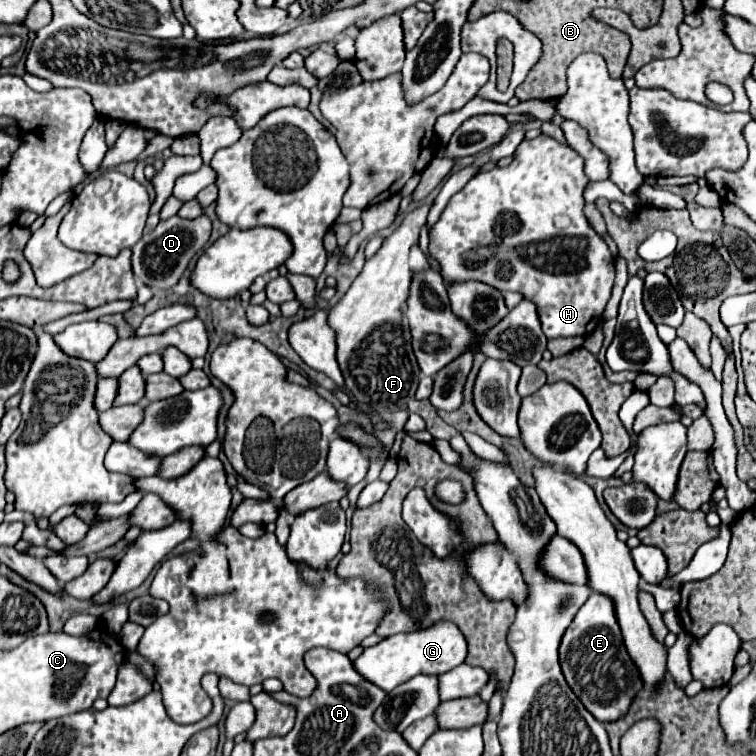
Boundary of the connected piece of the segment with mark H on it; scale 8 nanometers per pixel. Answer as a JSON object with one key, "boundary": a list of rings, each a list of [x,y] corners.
{"boundary":[[[547,135],[521,141],[511,165],[477,173],[443,209],[439,221],[429,229],[429,255],[441,265],[445,285],[481,281],[497,291],[517,291],[535,303],[543,333],[551,337],[591,335],[599,325],[615,281],[615,259],[587,217],[583,215],[583,189],[589,179],[583,173],[583,159]]]}

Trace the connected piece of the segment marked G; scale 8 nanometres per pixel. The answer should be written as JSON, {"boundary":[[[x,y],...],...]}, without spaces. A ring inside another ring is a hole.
{"boundary":[[[441,621],[425,631],[413,631],[413,633],[401,633],[391,635],[383,641],[379,641],[373,647],[363,649],[363,653],[353,661],[355,671],[367,679],[369,683],[377,685],[383,691],[391,691],[393,687],[409,681],[411,677],[423,673],[423,675],[441,675],[449,669],[463,663],[467,655],[467,643],[457,625],[449,621]]]}

